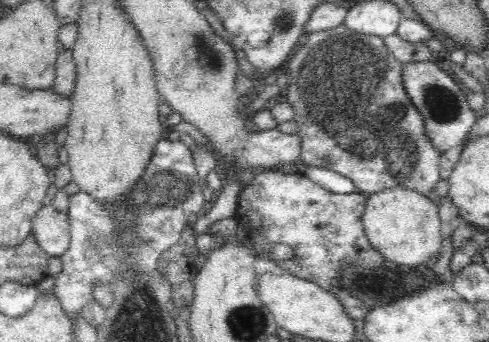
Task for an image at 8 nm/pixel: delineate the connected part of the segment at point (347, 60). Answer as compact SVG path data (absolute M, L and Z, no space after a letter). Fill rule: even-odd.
M341 23L337 27L309 34L307 39L305 39L305 43L301 44L299 49L291 56L287 65L289 67L289 83L291 85L284 90L281 98L284 98L286 103L291 105L295 113L293 121L297 122L297 126L300 128L298 136L301 141L301 154L299 155L300 161L297 164L301 163L311 167L325 168L339 173L353 182L355 192L362 194L379 193L385 189L403 187L405 189L412 189L426 197L426 195L433 191L437 181L440 180L439 163L441 153L437 152L431 146L431 142L427 140L425 129L423 128L423 118L419 116L415 106L411 105L411 101L409 101L405 90L403 90L403 82L401 82L400 75L403 63L399 63L392 56L392 53L387 51L382 39L383 37L375 35L355 33Z

